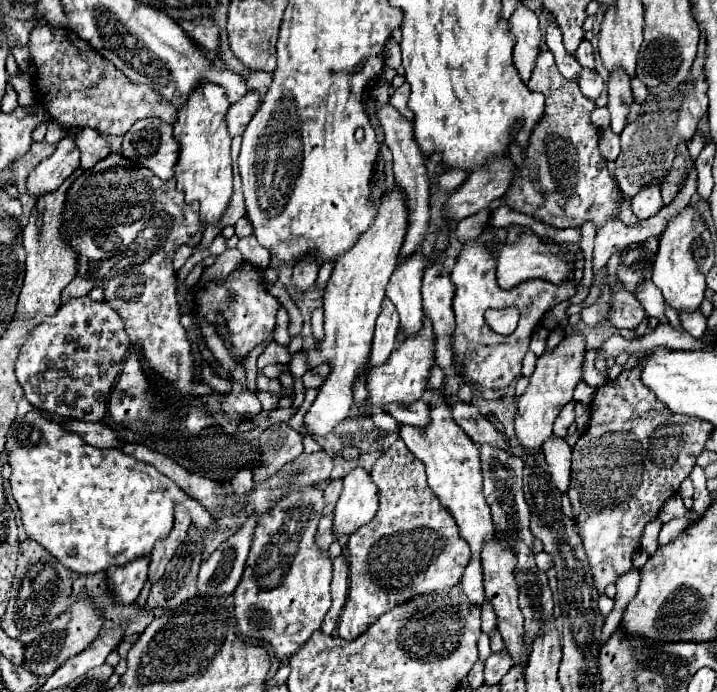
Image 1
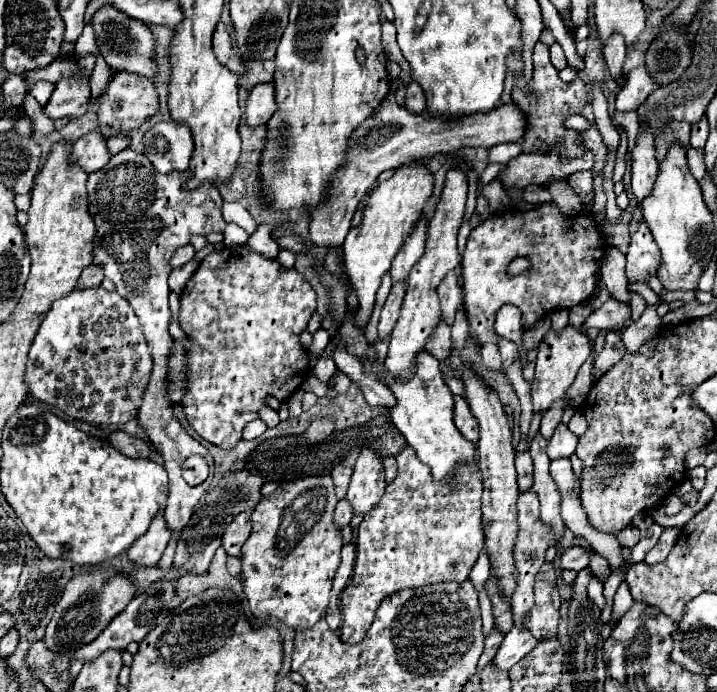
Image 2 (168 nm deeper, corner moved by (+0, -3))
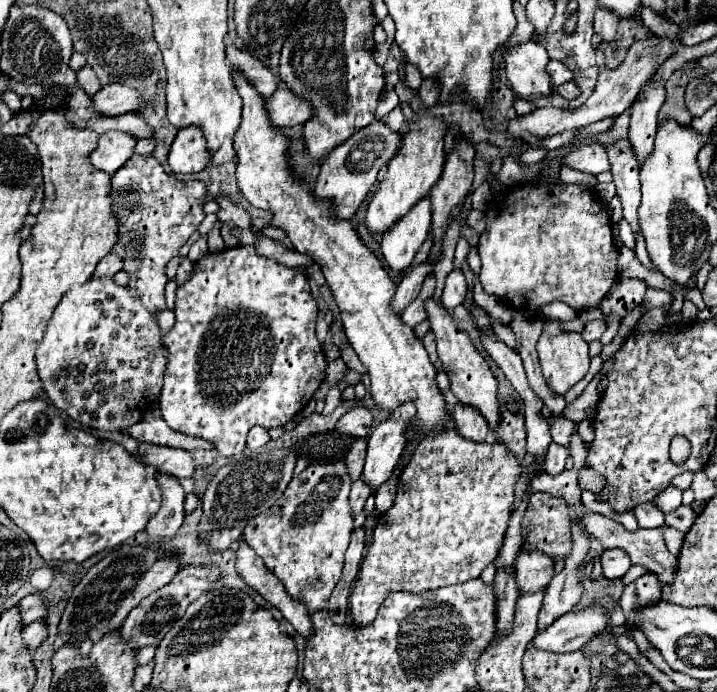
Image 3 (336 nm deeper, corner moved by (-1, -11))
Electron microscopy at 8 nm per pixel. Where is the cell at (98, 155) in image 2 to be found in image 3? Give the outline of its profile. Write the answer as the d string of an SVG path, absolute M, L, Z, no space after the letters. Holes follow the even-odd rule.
M107 131L105 135L101 135L97 149L91 153L91 163L97 169L113 175L133 155L137 141L139 139L135 135L129 135L125 131Z

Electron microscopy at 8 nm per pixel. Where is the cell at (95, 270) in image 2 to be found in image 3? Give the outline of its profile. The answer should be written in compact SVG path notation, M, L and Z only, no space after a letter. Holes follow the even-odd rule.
M109 253L109 255L105 255L99 261L93 277L97 277L97 279L101 279L101 277L113 277L117 271L121 271L121 259L117 259L117 255Z

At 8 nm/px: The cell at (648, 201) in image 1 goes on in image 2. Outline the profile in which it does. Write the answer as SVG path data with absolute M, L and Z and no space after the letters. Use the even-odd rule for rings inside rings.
M640 127L640 135L636 141L636 147L632 151L632 191L642 203L652 193L656 175L658 175L658 163L654 159L654 143L652 143L652 133Z

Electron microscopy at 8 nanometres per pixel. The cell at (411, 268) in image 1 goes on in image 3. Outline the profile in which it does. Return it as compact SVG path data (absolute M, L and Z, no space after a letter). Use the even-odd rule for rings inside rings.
M429 197L421 199L417 207L405 219L393 223L389 231L385 231L381 241L381 253L385 265L395 273L403 273L411 263L423 241L427 239L431 229L431 201Z

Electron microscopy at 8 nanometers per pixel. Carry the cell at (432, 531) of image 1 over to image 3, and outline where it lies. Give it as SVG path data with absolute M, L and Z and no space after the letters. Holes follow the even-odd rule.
M455 429L441 431L441 435L433 435L433 439L423 439L399 477L395 505L379 517L379 525L373 531L373 543L369 545L361 571L353 583L349 599L353 623L357 627L369 625L377 617L381 603L395 591L421 593L479 577L501 551L515 503L515 483L521 473L519 461L505 443L467 441Z

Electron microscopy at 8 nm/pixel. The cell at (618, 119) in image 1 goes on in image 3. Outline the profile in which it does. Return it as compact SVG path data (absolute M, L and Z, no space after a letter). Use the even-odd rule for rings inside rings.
M601 7L595 9L595 33L601 35L607 43L613 41L617 33L617 15L609 15L609 11L601 11Z

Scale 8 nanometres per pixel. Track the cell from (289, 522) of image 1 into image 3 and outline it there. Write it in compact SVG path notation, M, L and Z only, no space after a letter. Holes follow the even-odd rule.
M313 461L291 479L277 503L245 525L243 539L265 561L287 593L309 611L327 607L331 591L341 579L343 555L353 533L349 507L351 477L345 461Z

